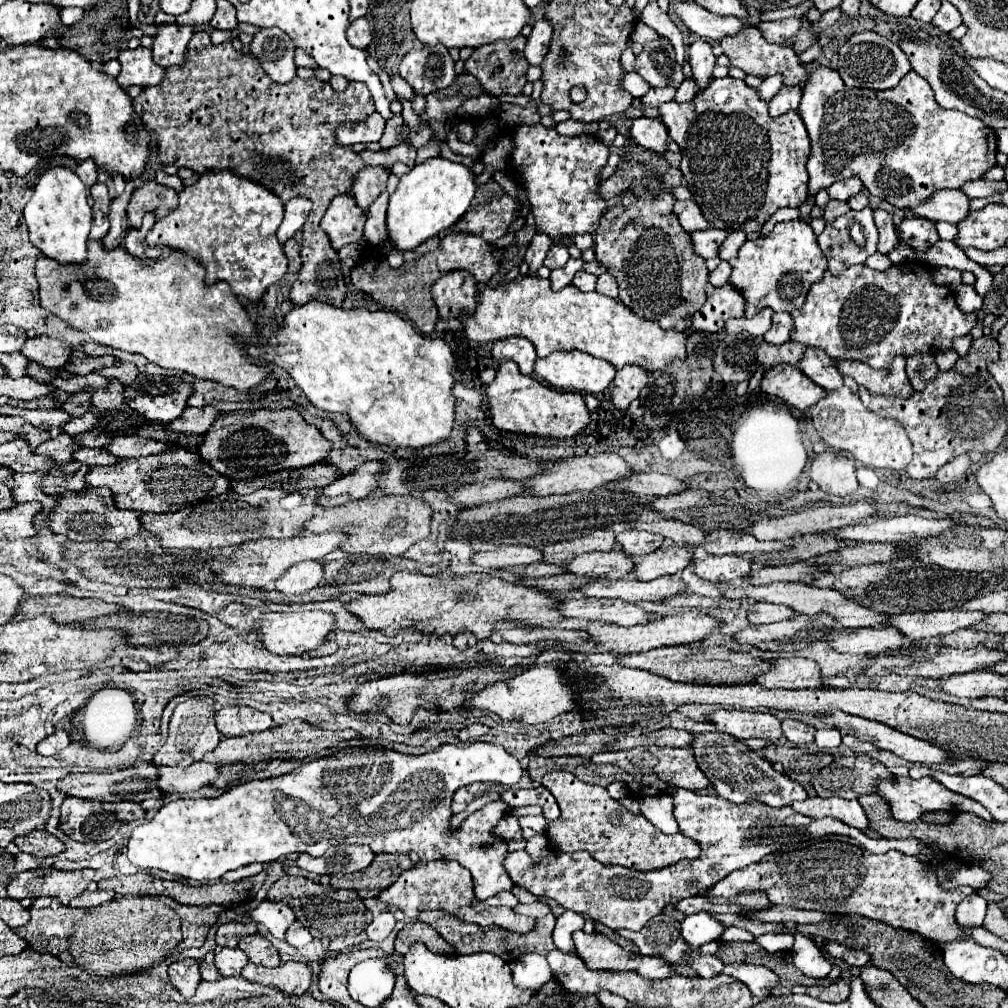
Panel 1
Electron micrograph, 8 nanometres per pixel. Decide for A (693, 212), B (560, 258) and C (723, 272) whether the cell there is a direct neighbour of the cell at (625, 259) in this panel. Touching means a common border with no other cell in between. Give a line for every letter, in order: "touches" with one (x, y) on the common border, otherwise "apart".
A: touches (677, 219)
B: apart
C: touches (708, 280)

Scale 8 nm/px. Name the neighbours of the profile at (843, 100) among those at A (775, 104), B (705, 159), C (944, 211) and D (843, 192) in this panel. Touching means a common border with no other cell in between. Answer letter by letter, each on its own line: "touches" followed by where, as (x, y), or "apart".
A: touches (800, 98)
B: touches (809, 152)
C: touches (931, 196)
D: touches (847, 178)

